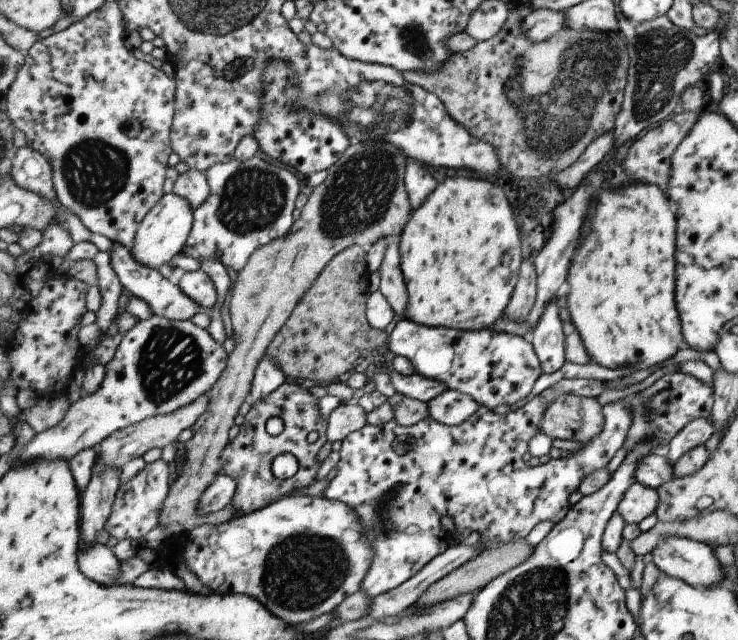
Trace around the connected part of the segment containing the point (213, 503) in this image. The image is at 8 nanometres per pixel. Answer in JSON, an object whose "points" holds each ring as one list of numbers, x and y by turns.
{"points":[[223,473,219,474,215,478,215,482,205,490,205,494,201,497,198,505,198,510,201,514,211,514,211,512,229,507,233,498,236,497,237,487,239,486,237,486,235,478]]}

